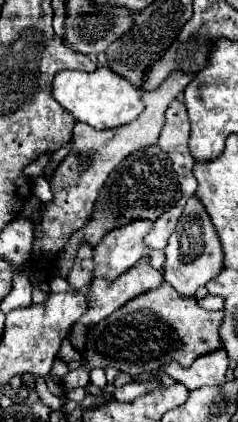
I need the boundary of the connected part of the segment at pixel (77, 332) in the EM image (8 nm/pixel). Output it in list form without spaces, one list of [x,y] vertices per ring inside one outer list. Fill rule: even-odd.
[[[148,257],[140,259],[140,263],[136,263],[130,271],[126,271],[124,275],[120,275],[120,279],[106,281],[106,279],[98,279],[98,277],[96,277],[96,279],[92,281],[90,293],[88,293],[88,311],[86,311],[86,315],[72,327],[72,337],[70,337],[72,345],[78,347],[78,349],[84,347],[84,339],[86,339],[88,327],[92,327],[94,323],[102,321],[102,319],[108,317],[110,313],[114,313],[116,309],[120,309],[124,303],[128,303],[130,299],[134,299],[134,297],[138,297],[138,295],[142,295],[142,293],[148,293],[148,291],[160,287],[162,281],[164,281],[162,271],[154,269],[154,267],[150,265],[150,259],[148,259]]]

